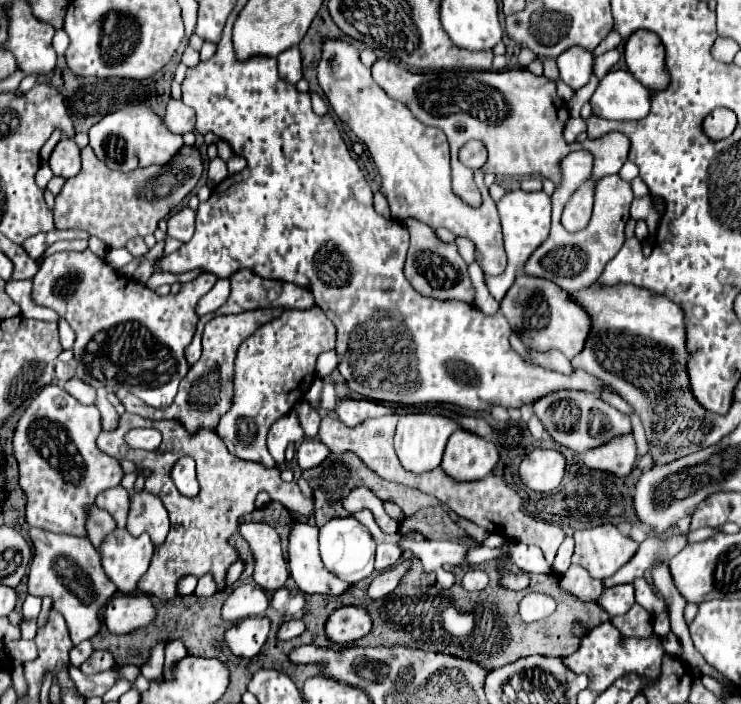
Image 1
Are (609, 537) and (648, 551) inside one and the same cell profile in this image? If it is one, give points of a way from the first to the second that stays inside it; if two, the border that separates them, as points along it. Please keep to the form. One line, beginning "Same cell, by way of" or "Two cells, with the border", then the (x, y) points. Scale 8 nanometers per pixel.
Two cells, with the border (603, 581), (615, 575), (617, 571), (621, 570), (621, 567), (624, 567), (629, 561), (631, 561), (631, 559), (637, 554), (640, 544)

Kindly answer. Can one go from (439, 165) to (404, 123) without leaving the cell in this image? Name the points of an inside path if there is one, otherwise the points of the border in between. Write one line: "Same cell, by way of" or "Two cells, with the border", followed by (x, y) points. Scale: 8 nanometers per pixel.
Same cell, by way of (416, 144)

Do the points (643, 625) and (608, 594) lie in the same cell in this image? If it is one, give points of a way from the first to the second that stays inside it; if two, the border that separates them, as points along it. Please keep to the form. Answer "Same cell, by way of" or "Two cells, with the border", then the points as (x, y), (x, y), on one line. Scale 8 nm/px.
Two cells, with the border (611, 619), (620, 617), (621, 615), (626, 615), (629, 612), (629, 609), (631, 609), (631, 607), (636, 602)

